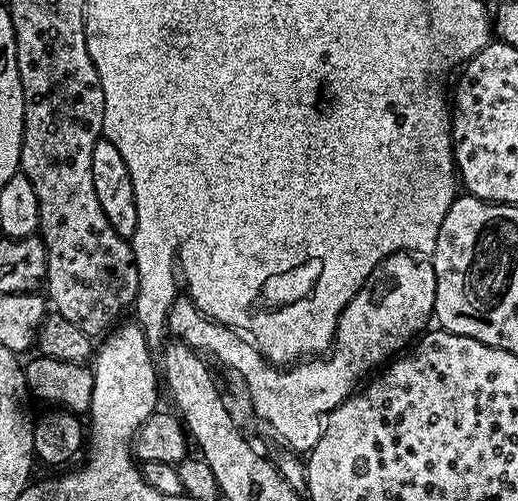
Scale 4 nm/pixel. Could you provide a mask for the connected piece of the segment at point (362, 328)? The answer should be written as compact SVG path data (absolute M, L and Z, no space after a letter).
M394 253L368 275L367 282L341 311L329 352L287 368L264 361L250 340L208 319L190 299L172 303L167 310L165 329L172 338L184 341L216 366L224 365L229 372L236 373L247 388L252 411L287 444L284 446L288 450L303 455L321 439L327 416L360 388L364 378L402 354L428 328L427 320L430 322L435 312L436 295L434 264L413 253Z

